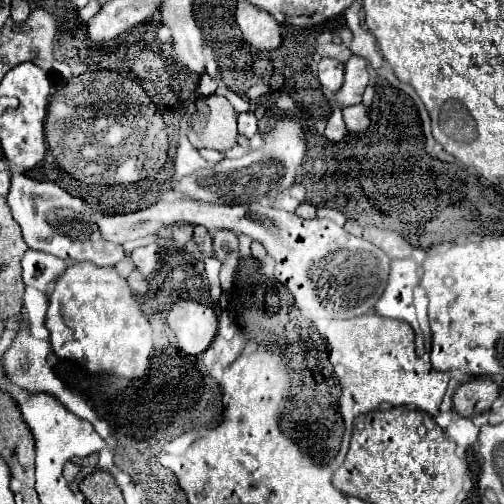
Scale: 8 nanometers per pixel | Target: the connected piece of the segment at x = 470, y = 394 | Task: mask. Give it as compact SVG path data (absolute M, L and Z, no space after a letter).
M468 380L454 394L454 410L472 418L492 408L492 402L500 396L500 386L494 380Z

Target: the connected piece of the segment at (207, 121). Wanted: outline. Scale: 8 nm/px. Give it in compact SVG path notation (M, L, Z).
M218 94L200 96L188 114L188 140L194 148L228 152L236 146L236 110Z

